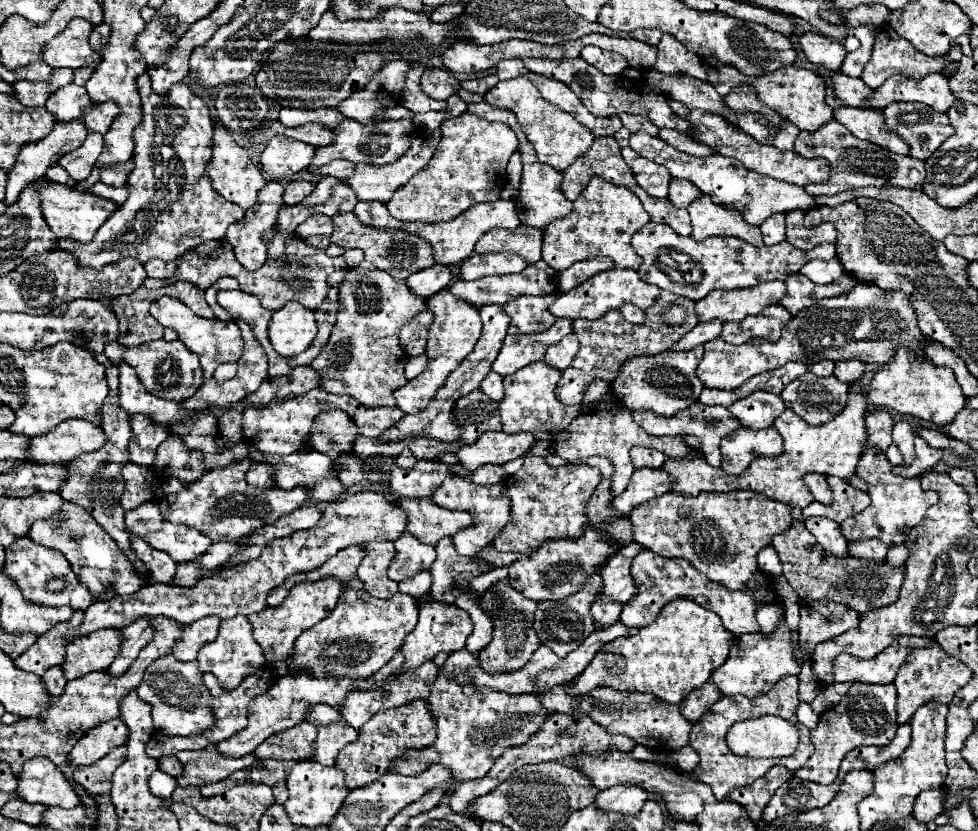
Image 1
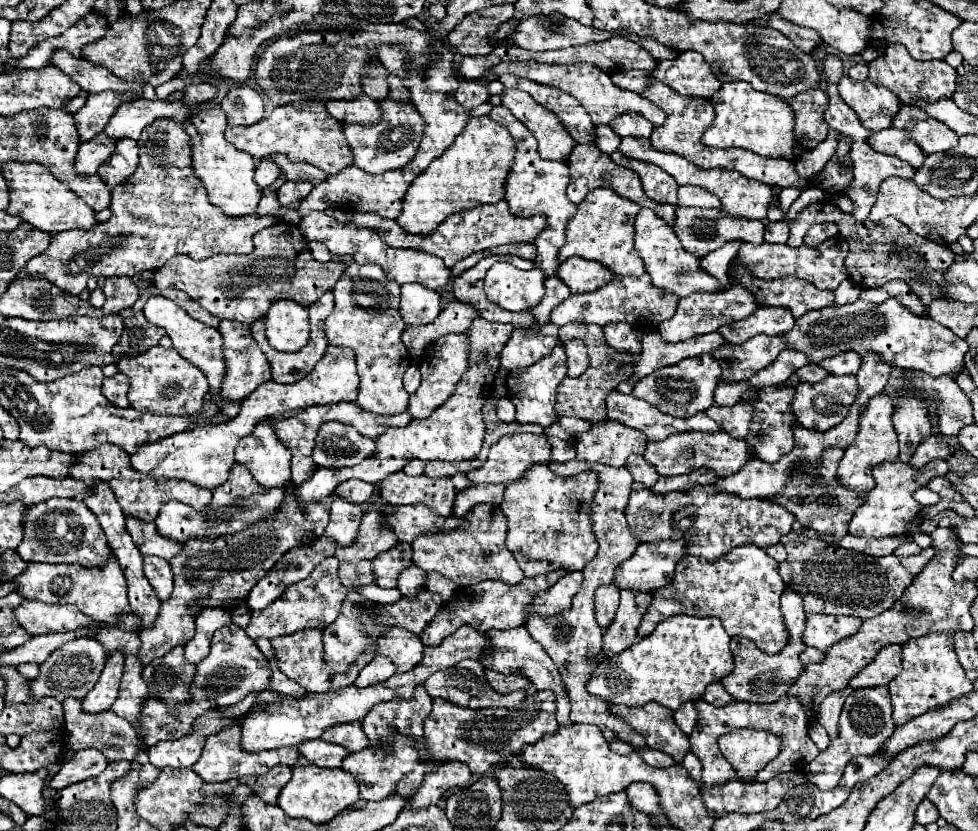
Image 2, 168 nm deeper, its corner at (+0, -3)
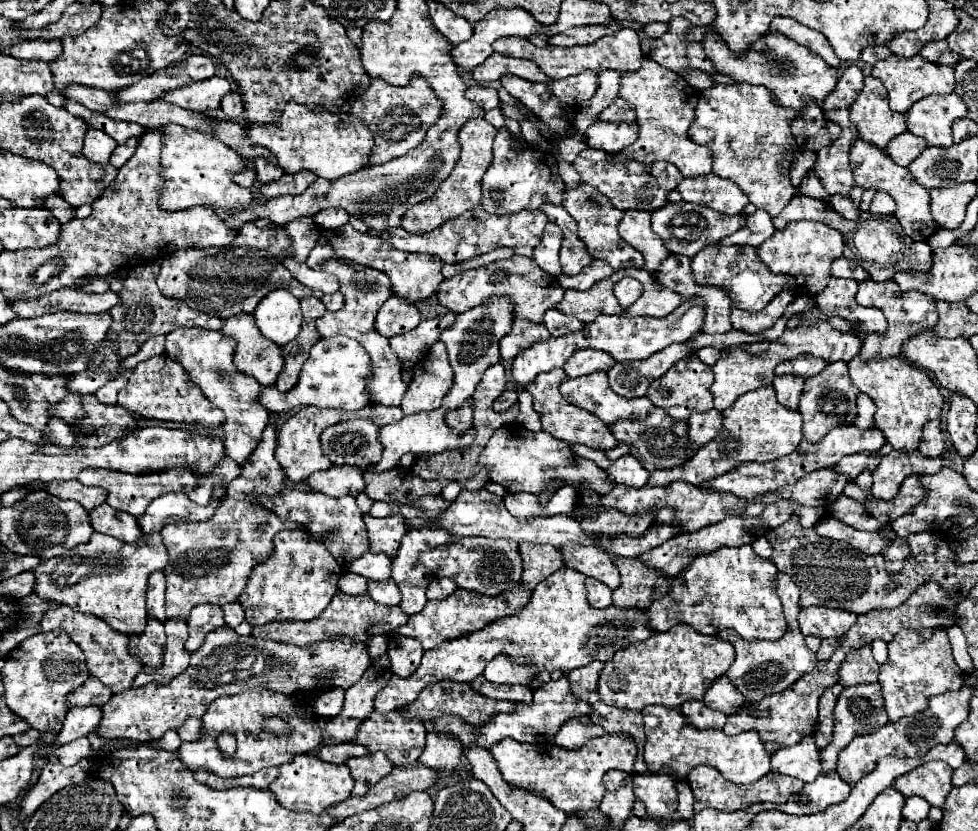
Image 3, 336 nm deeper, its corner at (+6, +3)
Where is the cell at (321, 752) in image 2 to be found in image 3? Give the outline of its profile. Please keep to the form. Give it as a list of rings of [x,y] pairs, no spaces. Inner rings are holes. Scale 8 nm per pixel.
[[[339,743],[339,745],[321,745],[317,757],[327,763],[345,763],[351,757],[367,755],[369,751],[357,743]]]

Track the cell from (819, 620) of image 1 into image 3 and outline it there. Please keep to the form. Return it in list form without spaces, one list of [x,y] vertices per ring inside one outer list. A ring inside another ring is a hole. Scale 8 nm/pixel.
[[[807,607],[799,613],[799,629],[803,635],[813,635],[819,639],[843,637],[851,625],[857,621],[857,615],[845,609],[827,609],[827,607]]]

